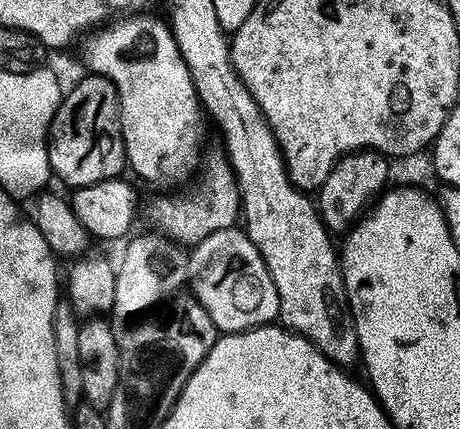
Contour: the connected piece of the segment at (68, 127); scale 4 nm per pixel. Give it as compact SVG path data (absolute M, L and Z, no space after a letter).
M86 75L86 78L63 96L54 124L50 126L48 138L50 146L50 168L53 176L58 177L69 187L81 187L107 181L119 176L127 168L126 141L122 138L122 109L118 106L118 92L107 77Z

